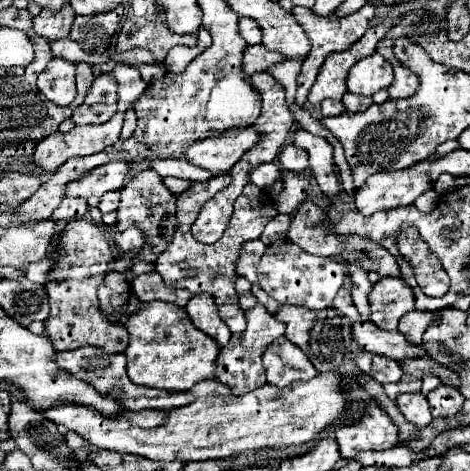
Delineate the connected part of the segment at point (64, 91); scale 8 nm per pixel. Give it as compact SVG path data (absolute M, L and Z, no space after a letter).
M53 59L37 77L37 89L55 105L69 105L75 99L75 63Z

